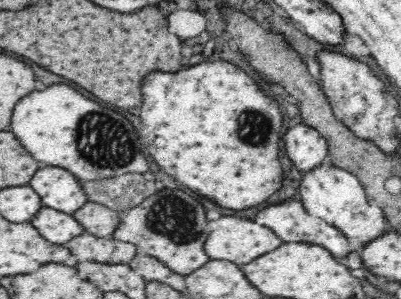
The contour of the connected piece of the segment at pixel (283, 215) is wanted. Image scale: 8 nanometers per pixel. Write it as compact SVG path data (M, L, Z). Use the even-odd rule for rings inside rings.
M297 198L260 210L256 214L256 222L262 224L262 226L272 228L276 236L282 238L284 242L317 244L326 248L327 251L330 251L337 258L350 254L350 242L348 242L346 235L343 235L338 228L328 224L325 220L308 214L305 206Z

